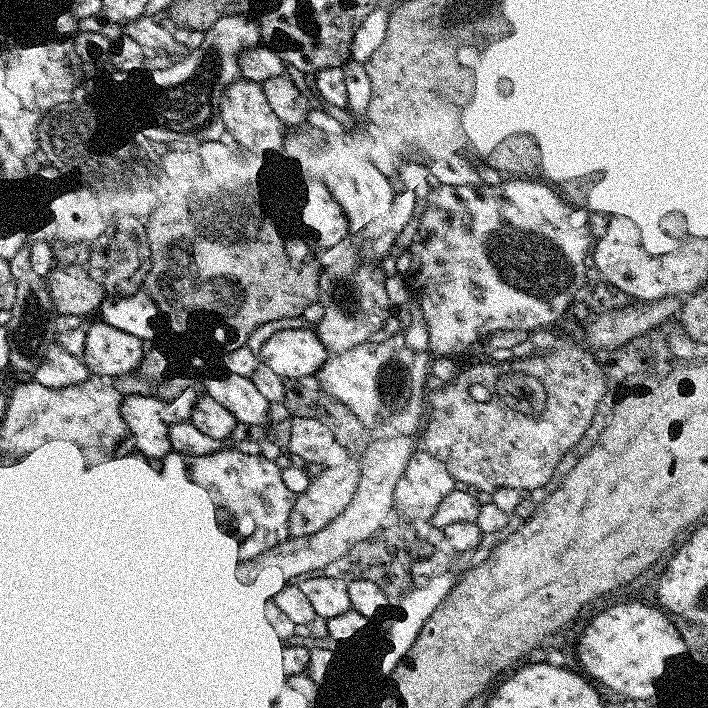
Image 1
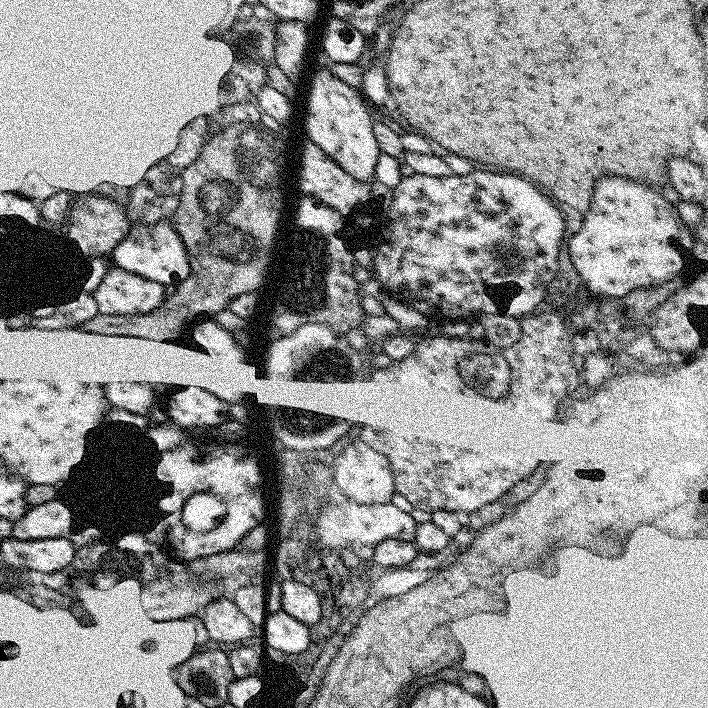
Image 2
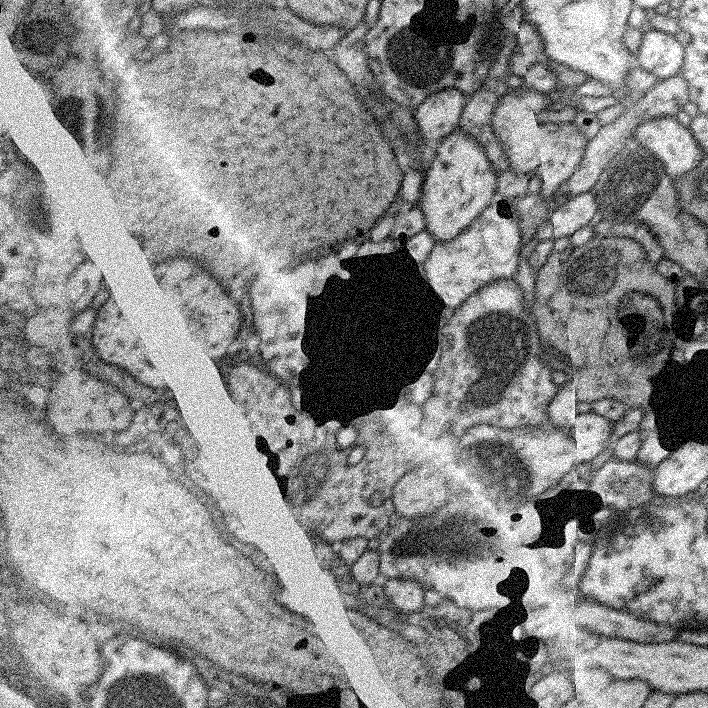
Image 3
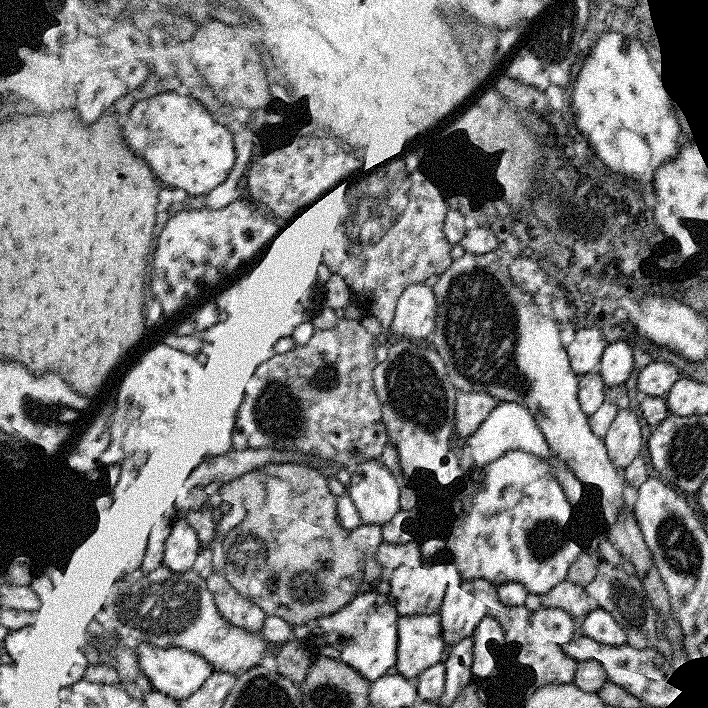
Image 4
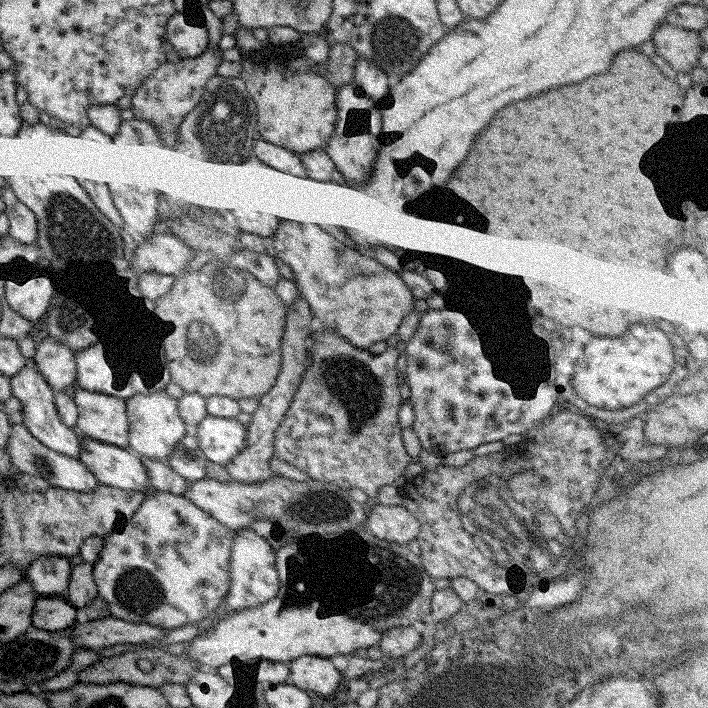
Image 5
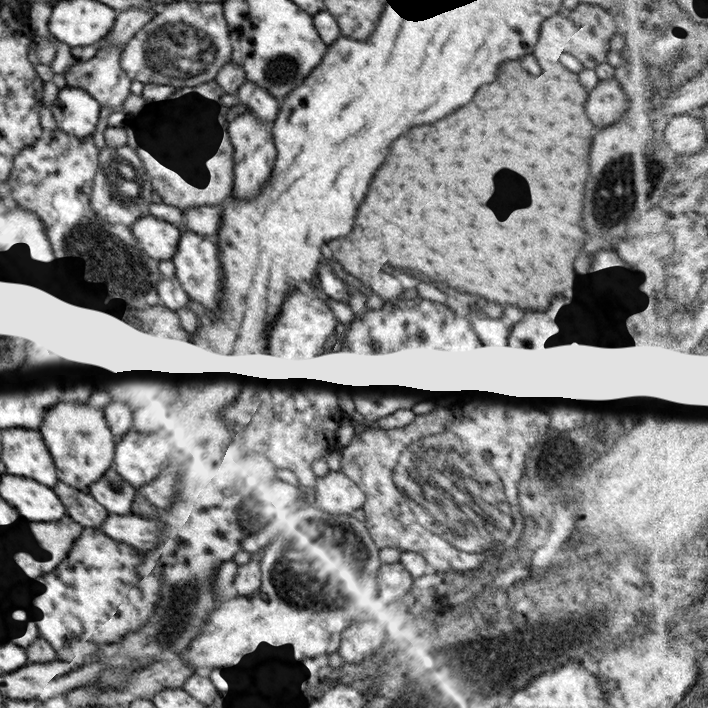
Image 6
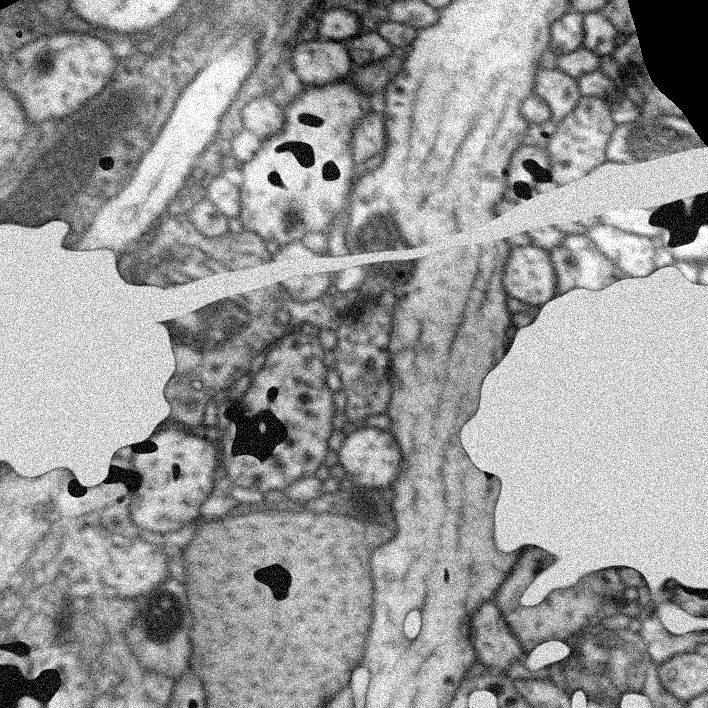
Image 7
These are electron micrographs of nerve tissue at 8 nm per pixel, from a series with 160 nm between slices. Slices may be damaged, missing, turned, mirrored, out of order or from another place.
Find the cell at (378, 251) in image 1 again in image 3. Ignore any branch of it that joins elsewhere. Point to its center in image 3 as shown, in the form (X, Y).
(459, 188)

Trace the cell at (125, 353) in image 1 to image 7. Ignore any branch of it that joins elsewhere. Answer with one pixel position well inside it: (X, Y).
(633, 255)

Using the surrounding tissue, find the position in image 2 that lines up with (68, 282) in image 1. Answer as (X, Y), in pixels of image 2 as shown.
(91, 224)

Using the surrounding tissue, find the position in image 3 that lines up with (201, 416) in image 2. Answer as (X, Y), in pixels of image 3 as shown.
(659, 494)

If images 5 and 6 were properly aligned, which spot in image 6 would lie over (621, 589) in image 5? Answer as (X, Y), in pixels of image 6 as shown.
(567, 563)

